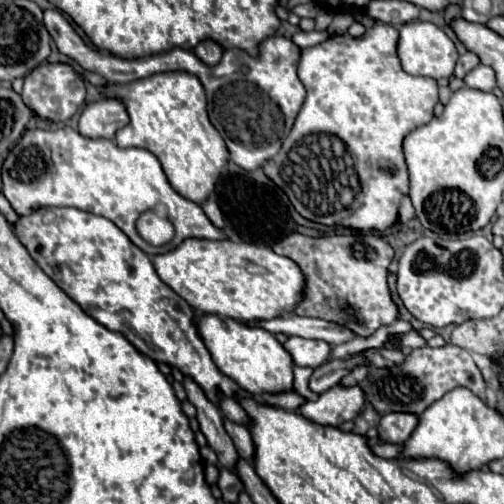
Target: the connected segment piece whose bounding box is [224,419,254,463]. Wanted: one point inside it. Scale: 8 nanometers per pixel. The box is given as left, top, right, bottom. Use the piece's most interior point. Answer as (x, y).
(240, 435)

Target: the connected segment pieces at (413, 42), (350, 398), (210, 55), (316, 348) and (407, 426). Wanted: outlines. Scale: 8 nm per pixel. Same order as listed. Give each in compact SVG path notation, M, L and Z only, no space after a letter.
M412 21L400 27L398 59L402 63L402 69L410 75L424 75L424 77L440 79L440 77L450 77L454 73L458 51L456 51L454 41L440 27L432 23L424 23L424 21Z
M336 385L324 391L318 397L318 401L306 401L306 405L302 405L298 411L308 419L318 421L320 425L338 427L344 421L350 421L356 415L360 415L364 411L364 405L366 405L366 395L362 395L360 385L352 387Z
M202 41L198 47L194 47L194 53L198 55L198 59L202 63L206 63L208 67L214 67L214 65L218 65L218 59L222 59L224 51L214 41Z
M290 337L284 343L286 351L292 355L294 363L300 367L316 369L320 367L330 353L330 345L320 339L304 339L304 337Z
M390 413L380 419L380 439L390 443L404 443L414 427L418 425L418 415L406 415L406 413Z

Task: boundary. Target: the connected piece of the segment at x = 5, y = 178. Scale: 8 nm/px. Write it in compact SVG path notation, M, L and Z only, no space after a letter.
M72 127L28 129L2 165L2 193L18 215L28 215L40 207L76 207L102 215L124 231L134 245L134 225L138 217L156 205L164 205L168 221L174 225L174 237L160 247L148 243L138 245L148 255L172 251L188 237L226 237L222 229L208 221L200 205L184 199L170 187L160 161L150 151L136 147L120 149L110 139L86 139Z

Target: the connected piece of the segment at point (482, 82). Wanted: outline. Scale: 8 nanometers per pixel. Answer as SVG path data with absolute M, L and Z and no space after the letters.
M478 65L474 67L474 71L470 71L464 77L464 85L478 89L478 91L492 91L496 87L496 79L494 79L494 69L488 65Z

